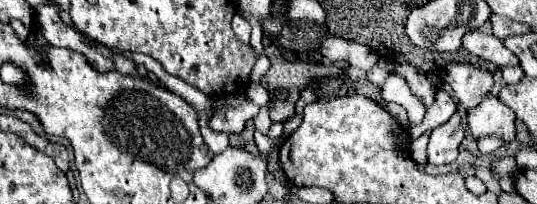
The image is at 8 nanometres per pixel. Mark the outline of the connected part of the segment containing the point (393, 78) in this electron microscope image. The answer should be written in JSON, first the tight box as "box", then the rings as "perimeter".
{"box":[381,73,424,125],"perimeter":[[[390,73],[386,83],[381,87],[381,96],[386,102],[402,105],[408,111],[408,119],[412,125],[420,123],[420,119],[424,117],[424,103],[412,93],[402,75]]]}

